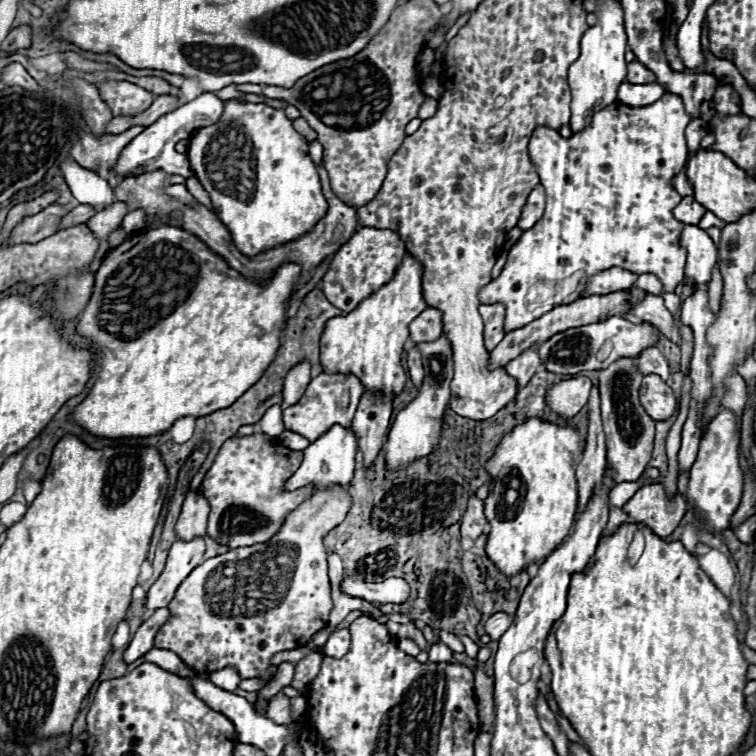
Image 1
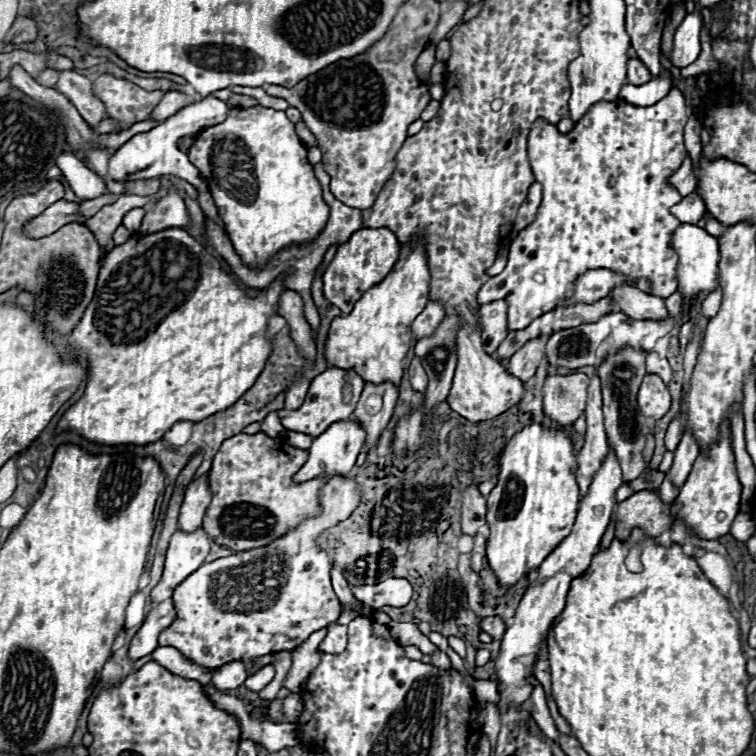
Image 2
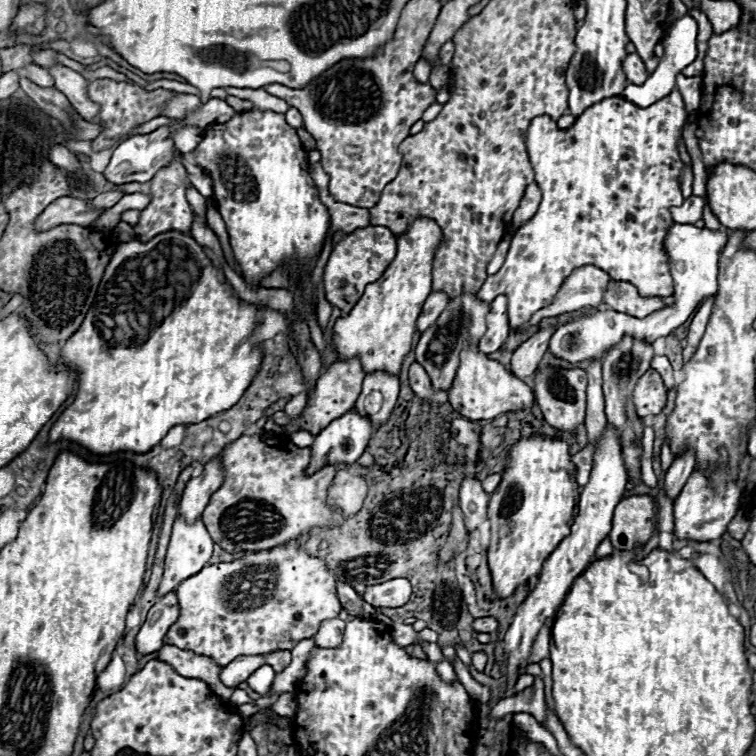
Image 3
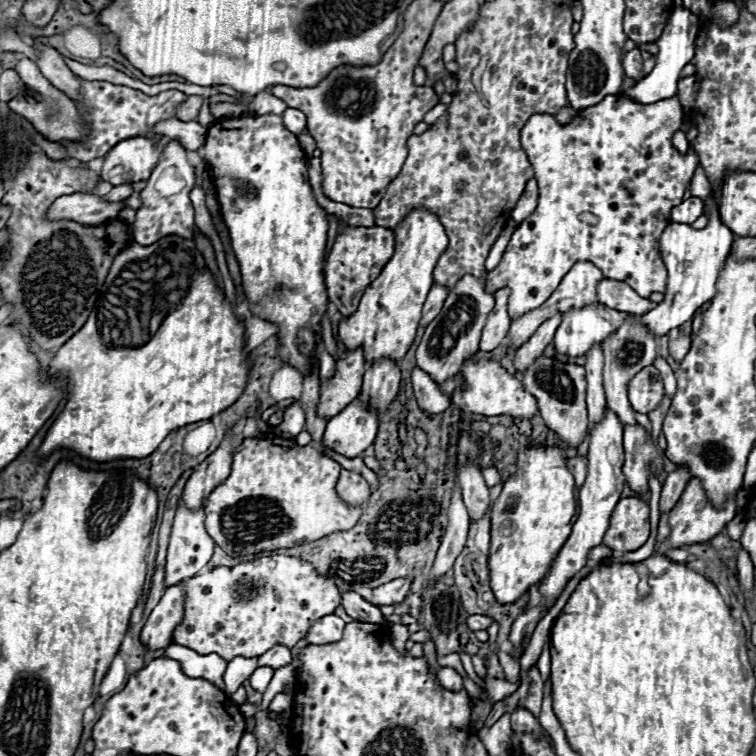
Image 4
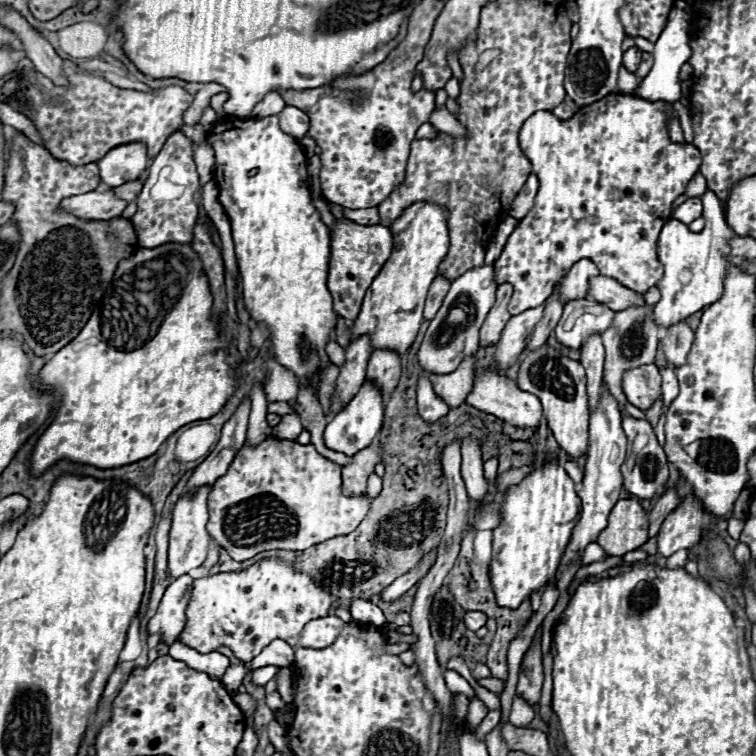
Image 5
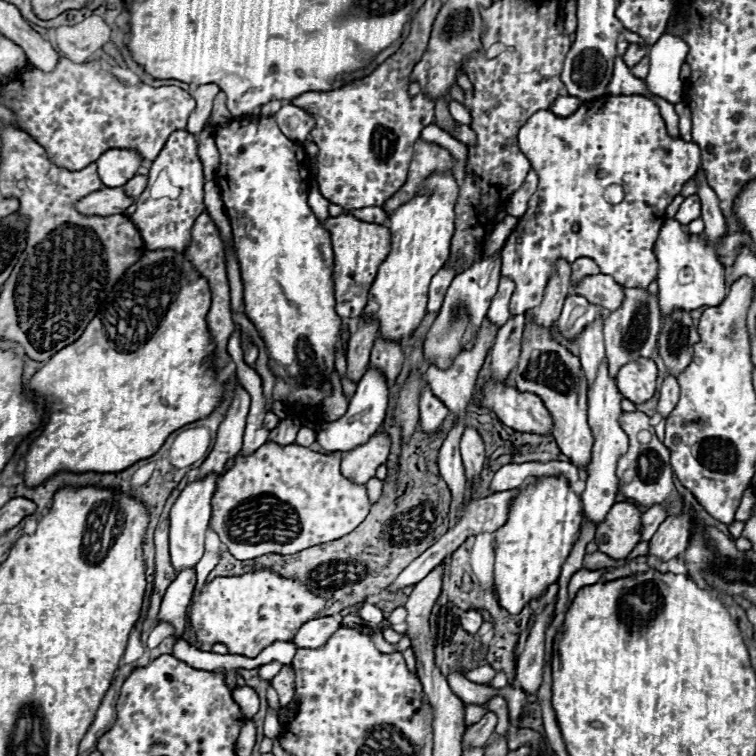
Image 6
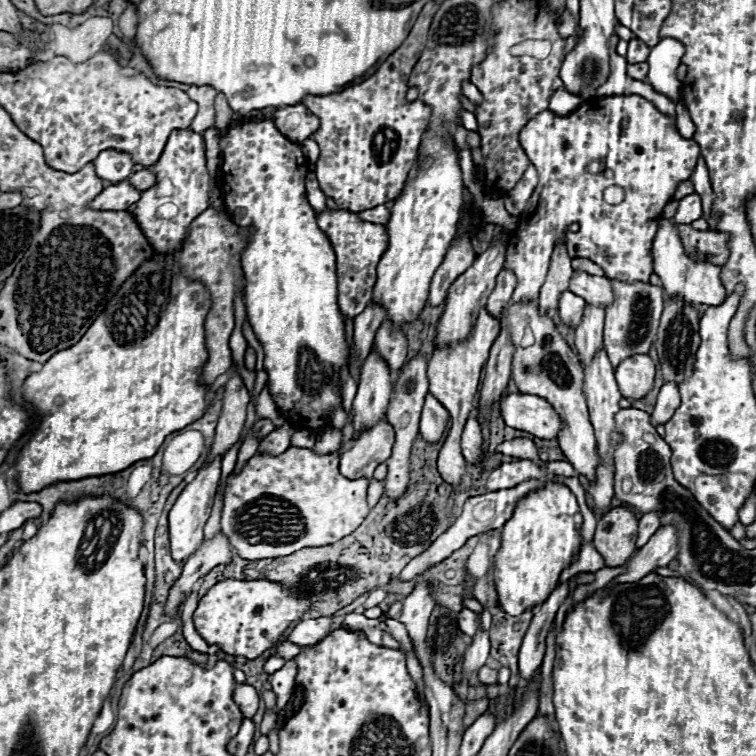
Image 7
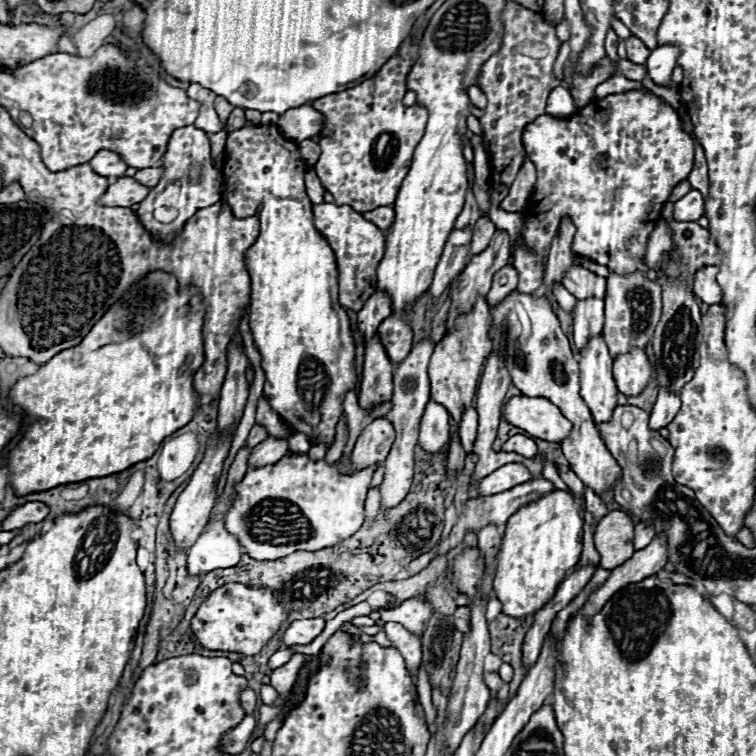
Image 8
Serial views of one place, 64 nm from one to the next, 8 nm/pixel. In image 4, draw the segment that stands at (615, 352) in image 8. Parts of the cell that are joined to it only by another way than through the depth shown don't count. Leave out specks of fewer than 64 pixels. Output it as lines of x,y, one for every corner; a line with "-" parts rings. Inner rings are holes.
624,322
624,326
612,334
612,338
608,338
602,346
604,352
604,392
606,392
606,406
610,412
614,412
618,416
618,420
624,426
636,426
636,418
634,418
634,410
628,402
628,384
630,380
646,366
654,364
656,358
656,336
648,334
648,330
644,330
644,326
636,326
632,322

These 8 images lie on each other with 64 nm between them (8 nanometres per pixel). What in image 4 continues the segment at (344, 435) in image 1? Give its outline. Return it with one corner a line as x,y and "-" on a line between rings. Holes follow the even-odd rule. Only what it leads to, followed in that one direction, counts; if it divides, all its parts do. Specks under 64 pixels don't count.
360,398
346,406
338,416
330,418
322,436
322,446
346,458
360,456
372,446
378,432
378,414
362,406

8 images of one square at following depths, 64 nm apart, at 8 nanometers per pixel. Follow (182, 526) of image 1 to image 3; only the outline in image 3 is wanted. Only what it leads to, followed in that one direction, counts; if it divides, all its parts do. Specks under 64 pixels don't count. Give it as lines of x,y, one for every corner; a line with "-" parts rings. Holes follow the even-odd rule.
214,458
204,466
200,476
192,478
186,484
186,490
180,500
180,516
188,524
196,522
202,516
204,508
208,506
210,496
220,488
220,484
222,484
222,466
220,460

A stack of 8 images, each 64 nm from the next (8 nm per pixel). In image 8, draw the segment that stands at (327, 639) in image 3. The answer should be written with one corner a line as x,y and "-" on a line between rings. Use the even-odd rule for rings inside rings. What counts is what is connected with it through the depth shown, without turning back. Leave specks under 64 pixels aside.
310,618
310,620
294,620
288,630
284,632
284,644
294,646
294,644
310,644
322,630
324,630
326,620
324,618

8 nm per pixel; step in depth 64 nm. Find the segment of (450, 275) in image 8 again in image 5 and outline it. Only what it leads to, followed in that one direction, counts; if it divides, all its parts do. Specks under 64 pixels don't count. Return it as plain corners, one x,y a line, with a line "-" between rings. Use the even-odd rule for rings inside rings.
434,278
432,286
430,286
430,292
428,292
428,298
426,298
426,308
424,308
424,320
432,320
436,316
436,312
440,310
442,306
442,300
444,300
444,294
448,292
450,284
446,278

